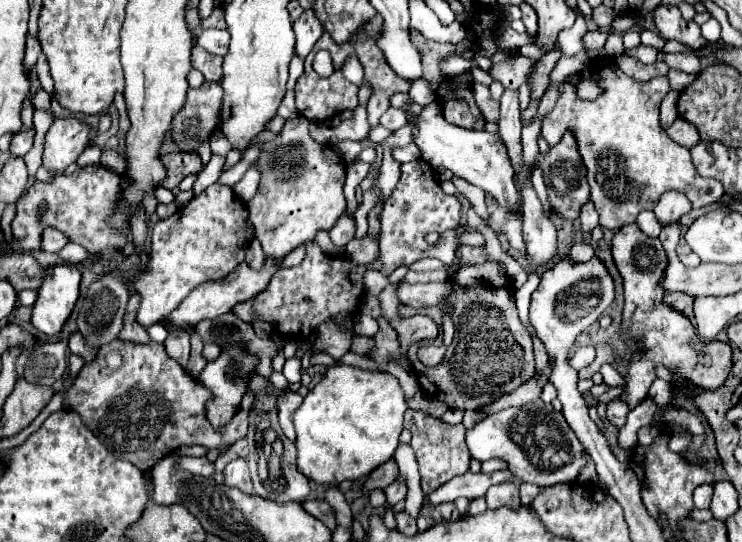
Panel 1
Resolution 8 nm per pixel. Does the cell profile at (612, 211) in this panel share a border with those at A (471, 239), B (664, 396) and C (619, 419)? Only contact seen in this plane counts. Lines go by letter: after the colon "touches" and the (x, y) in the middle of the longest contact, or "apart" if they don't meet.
A: apart
B: apart
C: apart

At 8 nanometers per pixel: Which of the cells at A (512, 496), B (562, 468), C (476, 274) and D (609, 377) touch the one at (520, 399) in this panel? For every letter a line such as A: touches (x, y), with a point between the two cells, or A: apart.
A: apart
B: touches (514, 406)
C: touches (508, 393)
D: apart

